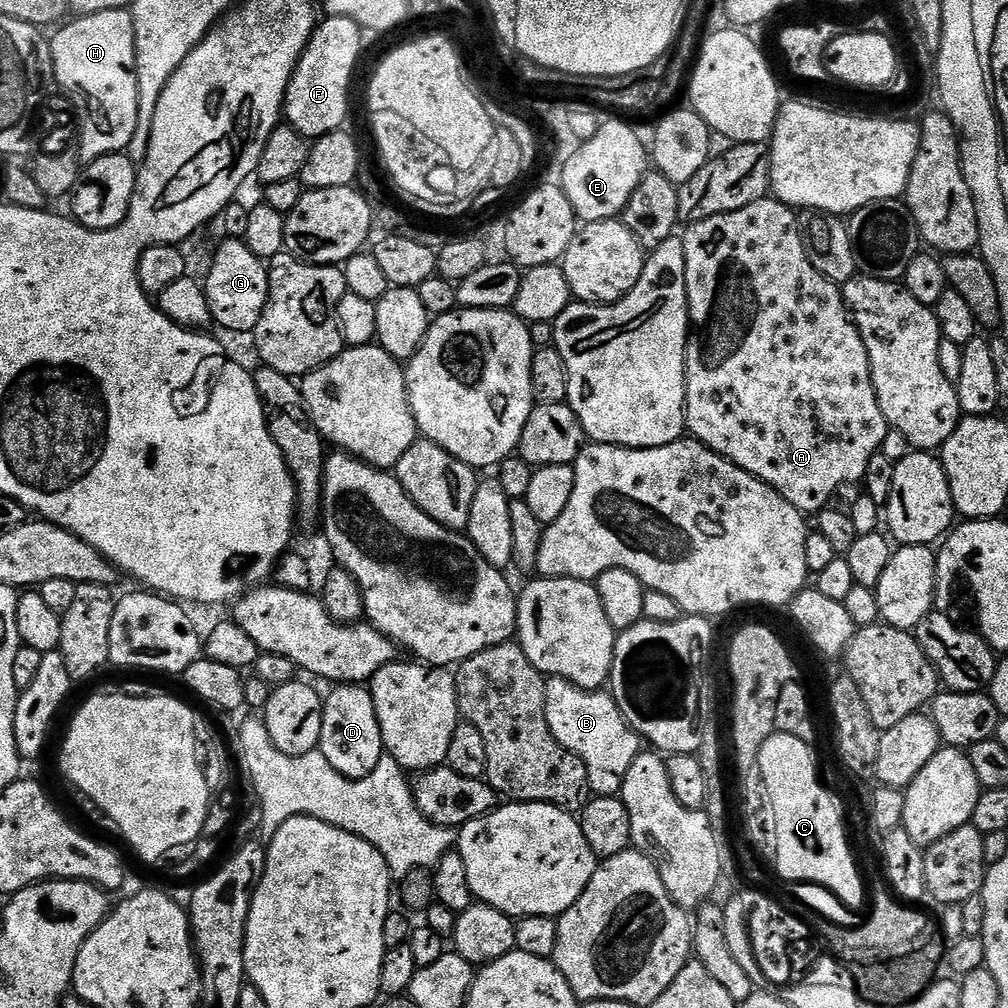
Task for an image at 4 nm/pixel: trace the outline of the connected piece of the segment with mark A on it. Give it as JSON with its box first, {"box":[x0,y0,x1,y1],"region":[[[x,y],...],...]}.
{"box":[683,198,890,514],"region":[[[765,198],[754,202],[750,206],[742,206],[742,210],[734,210],[726,214],[718,214],[714,218],[706,218],[699,220],[698,223],[691,225],[687,229],[688,233],[683,233],[684,241],[684,257],[686,258],[686,290],[688,291],[688,318],[690,321],[690,335],[688,338],[688,350],[684,362],[684,407],[686,409],[686,428],[695,439],[699,440],[705,448],[711,452],[716,452],[719,456],[723,456],[725,460],[730,460],[742,470],[746,470],[754,478],[758,478],[762,482],[766,482],[778,494],[782,494],[782,498],[786,498],[786,502],[790,502],[790,506],[794,506],[799,512],[805,514],[819,514],[829,507],[828,499],[839,490],[843,484],[859,485],[863,481],[866,474],[866,468],[870,463],[870,458],[879,453],[882,442],[886,438],[886,434],[890,431],[886,418],[882,414],[882,410],[878,406],[878,398],[874,390],[874,382],[872,381],[872,371],[870,370],[870,358],[866,354],[866,346],[862,342],[860,332],[856,329],[856,324],[848,311],[847,304],[844,303],[844,293],[837,285],[828,280],[818,269],[810,262],[810,258],[804,249],[804,243],[800,237],[800,222],[797,213],[789,208],[787,204],[775,198]]]}

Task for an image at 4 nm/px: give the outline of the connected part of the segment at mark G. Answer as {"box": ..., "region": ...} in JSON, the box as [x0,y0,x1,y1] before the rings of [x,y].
{"box":[203,238,269,333],"region":[[[224,238],[220,249],[212,256],[208,280],[203,281],[208,296],[208,309],[213,321],[228,332],[255,333],[268,301],[269,265],[259,260],[240,238]]]}

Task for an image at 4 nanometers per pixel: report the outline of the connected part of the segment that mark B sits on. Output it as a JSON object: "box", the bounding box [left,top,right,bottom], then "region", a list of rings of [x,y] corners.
{"box":[544,676,642,795],"region":[[[561,676],[545,679],[544,685],[546,686],[546,722],[554,738],[586,766],[588,787],[595,795],[617,795],[626,778],[626,770],[630,770],[630,762],[634,762],[634,758],[638,758],[638,754],[642,751],[642,741],[639,734],[626,722],[626,718],[622,718],[611,691],[579,688],[569,680],[562,679]]]}

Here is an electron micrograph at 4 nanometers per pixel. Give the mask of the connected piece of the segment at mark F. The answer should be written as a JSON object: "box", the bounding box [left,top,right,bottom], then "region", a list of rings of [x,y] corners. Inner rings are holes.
{"box":[283,16,360,142],"region":[[[328,16],[321,19],[312,31],[308,48],[302,54],[292,75],[284,99],[283,119],[298,134],[315,142],[320,137],[339,132],[348,116],[348,87],[352,84],[352,71],[360,60],[360,25],[349,16]]]}

